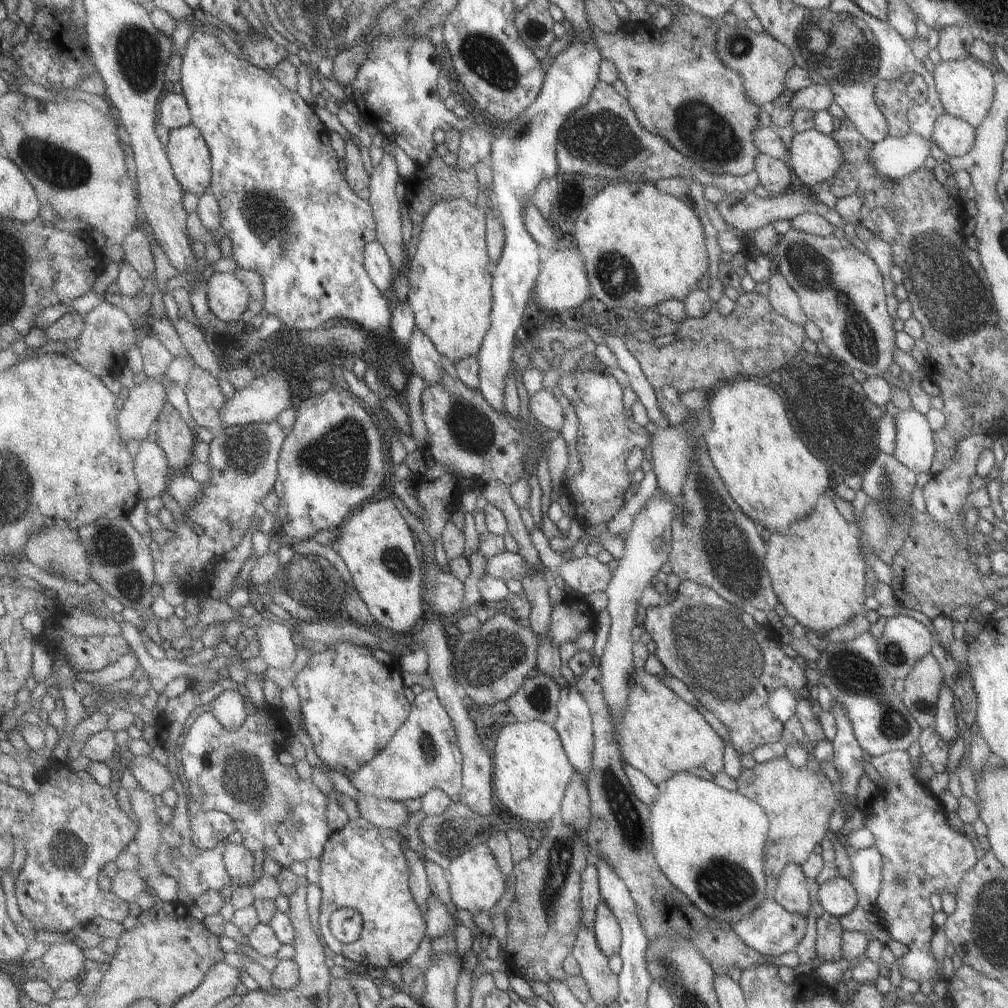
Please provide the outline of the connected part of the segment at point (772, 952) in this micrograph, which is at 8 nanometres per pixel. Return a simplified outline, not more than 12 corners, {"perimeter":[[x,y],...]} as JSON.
{"perimeter":[[770,898],[733,923],[762,955],[794,950],[805,915]]}

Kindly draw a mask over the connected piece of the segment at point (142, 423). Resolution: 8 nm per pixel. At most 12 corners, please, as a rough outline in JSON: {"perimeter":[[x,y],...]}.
{"perimeter":[[163,374],[129,390],[117,415],[126,442],[144,441],[167,402]]}

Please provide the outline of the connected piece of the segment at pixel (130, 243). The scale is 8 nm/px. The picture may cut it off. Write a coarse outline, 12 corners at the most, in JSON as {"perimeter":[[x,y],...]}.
{"perimeter":[[142,226],[121,242],[125,259],[147,280],[155,256]]}

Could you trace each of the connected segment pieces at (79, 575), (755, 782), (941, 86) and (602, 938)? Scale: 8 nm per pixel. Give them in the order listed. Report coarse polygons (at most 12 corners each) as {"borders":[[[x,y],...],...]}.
{"borders":[[[49,527],[23,554],[48,573],[91,583],[79,529]],[[784,755],[742,770],[777,878],[825,836],[837,784]],[[968,54],[932,72],[944,112],[973,128],[994,92],[991,70]],[[604,901],[594,931],[601,950],[619,956],[620,920]]]}

